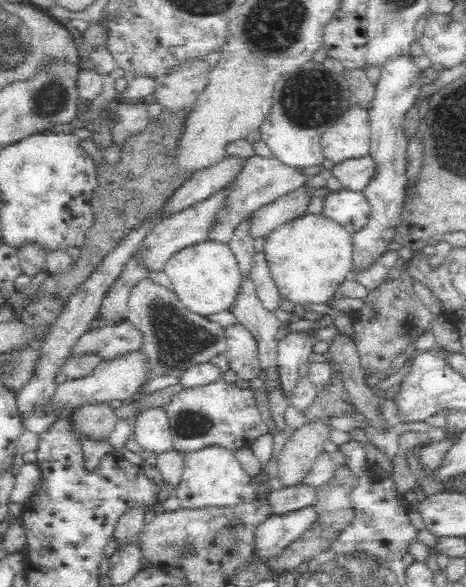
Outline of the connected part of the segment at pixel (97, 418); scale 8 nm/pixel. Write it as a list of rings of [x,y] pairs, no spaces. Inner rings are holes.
[[[108,401],[79,407],[72,411],[72,426],[92,439],[107,439],[119,418]]]

